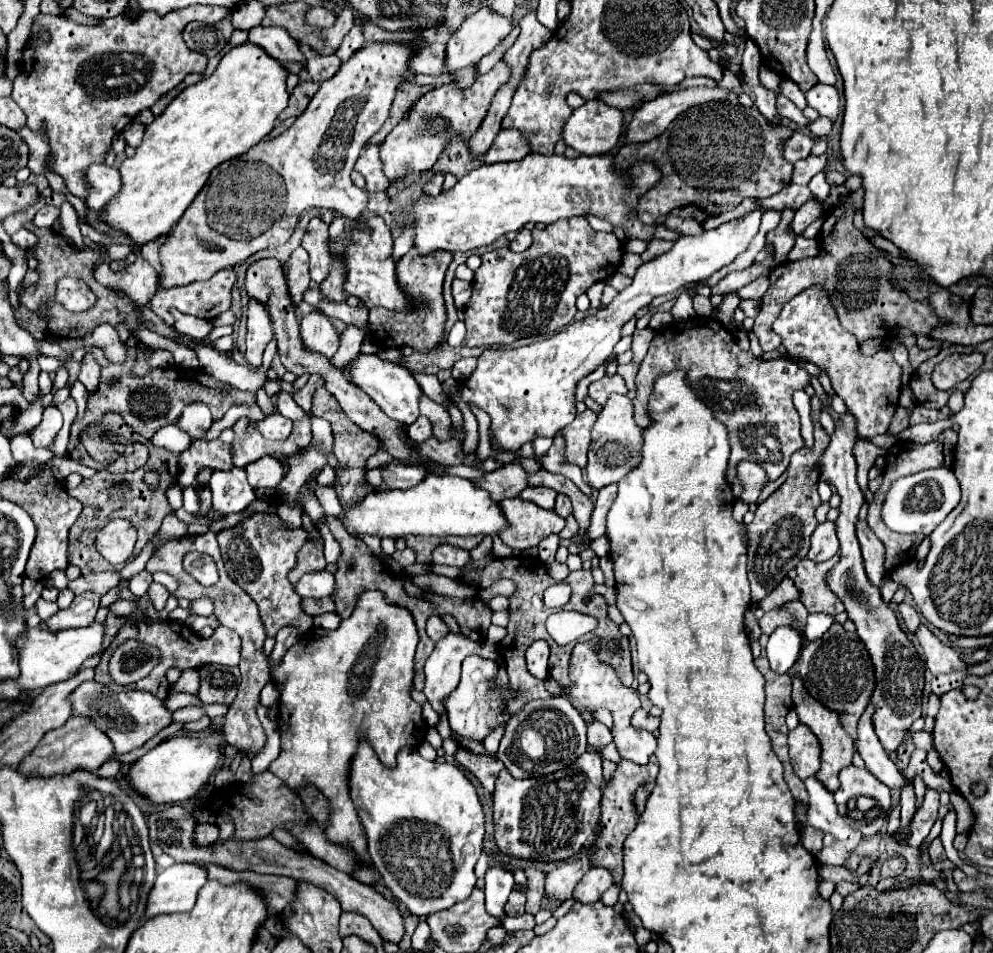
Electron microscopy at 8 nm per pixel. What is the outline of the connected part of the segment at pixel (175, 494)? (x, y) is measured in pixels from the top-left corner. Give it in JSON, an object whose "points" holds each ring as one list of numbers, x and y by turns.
{"points":[[173,484,173,486,167,490,167,500,169,500,169,504,171,504,173,510,177,510,177,508,183,506,183,494,181,494,181,490,179,490,179,484]]}

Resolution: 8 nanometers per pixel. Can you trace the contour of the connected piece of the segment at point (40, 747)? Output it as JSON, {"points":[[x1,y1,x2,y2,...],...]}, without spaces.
{"points":[[73,716,61,728,47,732,37,744,37,748,31,754,27,754,25,760,21,760,17,770,27,778,71,774,75,770,95,772,103,762,107,762,111,754,113,754,113,742,107,740,107,736,101,730,97,730,95,724,89,724,89,720]]}

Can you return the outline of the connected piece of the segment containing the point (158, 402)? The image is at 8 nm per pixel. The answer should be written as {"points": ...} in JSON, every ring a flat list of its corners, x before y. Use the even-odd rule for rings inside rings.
{"points":[[131,348,129,350,129,356,127,356,127,362,123,366,113,366,113,364,107,364,101,372,101,382,99,382,99,388,95,394,89,396,87,400,87,408,85,408,85,416,81,420,75,420,71,424,71,438,69,438,69,446,67,446,67,452,69,456,83,464,83,466,91,466,91,456,87,456,83,444,79,444,79,432,87,426,87,424,93,424,97,420,103,418,103,414,107,412,117,412,123,416,125,424,135,430,137,434,145,436,145,438,153,438,153,434,167,426,167,424,175,424,183,412,185,406,193,404,193,402,205,402,213,414,213,420,219,420,223,418,223,414,233,406,233,404,255,404,255,396,249,394,249,392,241,392,237,388,221,388,221,384,217,382,217,390,177,390,177,382,179,382,179,374,175,368,155,368,151,374,147,374,145,378,135,378,131,376,131,368,133,368,133,362,135,362,135,352,137,348],[113,376,119,376,119,382,115,386,107,386,107,380,113,378]]}

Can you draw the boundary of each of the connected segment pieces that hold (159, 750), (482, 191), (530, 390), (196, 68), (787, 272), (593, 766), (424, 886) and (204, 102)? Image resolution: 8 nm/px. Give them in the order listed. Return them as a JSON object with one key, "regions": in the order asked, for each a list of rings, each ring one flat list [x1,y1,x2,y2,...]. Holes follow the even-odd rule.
{"regions":[[[177,734,163,740,159,746,149,750,145,756,129,766,127,782,129,786,147,798,151,804,177,804,193,798,209,780,209,776,221,766,219,734]],[[527,154,523,160,517,162,499,162,499,164,481,164,479,168,471,170,463,178,457,180,457,184,449,190,443,190,439,196,421,196,413,204,405,206,395,214,395,220,401,228,415,228,413,236,413,248,419,252,419,256,429,256,437,250,447,252,469,252,475,248,483,248,493,244,497,238,517,232,523,228,525,222,543,222,551,224,559,218,569,216,585,216,595,214,611,224,623,226,629,212,635,212,637,198,645,188,651,188,661,174,653,164,633,164,633,168,621,176,619,172,613,172,613,156,579,156,575,160,569,160,565,156,541,156,541,154],[631,180,631,188,625,186,625,182]],[[753,210,743,218,725,222,719,228,707,230,707,232,703,232,699,236,683,236,683,238,679,238,675,242,675,246,669,252,665,252,663,256,659,256,659,258,655,258,651,262,645,262,637,270,637,274,633,278,633,284,627,286,623,292,619,292,617,298,607,308,601,308,597,314,589,314,583,320,565,326,563,330,559,330,551,338,529,344,529,346,523,346,523,348,513,348,513,350,487,348,479,356,479,368,467,380,461,382,461,386,459,386,461,398,465,402,473,402,477,408,485,410,491,416,491,430,493,430,495,438,499,440,499,444,505,450,519,450,525,442,533,442,539,436,553,438,565,424,573,422,573,416,575,416,575,386,583,376,593,372,601,362,605,362,613,354,613,348,621,338,621,334,619,334,621,326,629,318,633,318,637,310,649,306,655,296,675,292,675,290,683,288,689,282,705,280,713,272,721,270,727,264,731,264,737,254,747,250,749,242,753,240,753,236,759,230,759,222,761,222,761,210]],[[189,6,185,10,177,10,177,12,169,12,169,16,153,16,153,12,143,12,143,14,131,14,131,12,123,12,119,16,113,16,109,20,103,20,101,24,93,24,93,26,83,26,83,24,77,24,65,16,47,16,47,14,39,14,33,22,33,34,29,38,29,44,27,48,23,48,23,58,21,58,21,74,13,80,13,100,19,104,19,108,25,112,27,116,27,126,37,132,45,126,47,130,47,136,49,136,49,146,51,146,51,154,55,156,55,164,49,168,53,170,55,174,63,176,67,188,71,194,79,196,79,198,85,198,85,176,83,176,83,170,89,166,89,164,99,164,105,160,105,152,111,148,111,138,115,134,119,134,141,110,145,108,151,108,163,94,167,94,171,88,175,88,187,74,191,72,203,72,205,66,207,66,207,58,205,56,199,56,197,52,189,50,183,42,183,28,191,22,191,20,199,20,203,24,213,25,219,20,223,20,227,14,231,14,231,8,225,8,225,6],[39,30,47,30,51,34,51,42,41,42,37,32]],[[859,188,857,192,851,192,847,204,839,208,831,208,825,214,825,224,819,234,823,248,825,248,823,256,805,258,797,262,783,262,771,270,769,290,763,296,763,308,753,324,753,334,757,336,759,346,765,352,777,350,781,346,781,338,771,328,781,308,787,304,787,300,791,300,793,296,797,296,801,290,809,288,811,284,825,284,825,288,829,290,833,298,841,324,849,332,853,332,859,342,865,342,869,338,883,340,883,334,887,336,889,330,897,326,903,326,915,334,917,332,929,334,935,328,937,316,929,308,927,300,915,302,905,292,897,290,889,282,893,264,883,254,879,254,879,250,871,242,867,242,857,228,853,228,853,212,861,208,861,204,863,204,863,192]],[[587,750,563,770,537,778,517,780,509,770,501,770,493,792,495,844,499,852,539,862,567,860,579,854,593,836,599,820,601,786,601,756,595,750]],[[361,742,353,756,349,784,351,798,367,832,371,862,381,872,381,878,385,878,385,886,401,904,405,904,413,914,425,916,437,910,447,910,469,898,477,880,473,870,483,848,485,816,475,786,461,768,447,762,429,762,421,758,415,748,403,748,397,756,397,766,385,768,371,746]],[[241,44,231,48,219,62,213,76,187,86,165,110,157,116,145,130,143,142,135,148,133,158,125,158,119,164,121,190,105,206,101,220,107,222,113,230,129,236,137,246,157,240,163,234,169,234,177,220,183,216,187,206,193,202,197,192,205,186,211,170,225,160,245,154,251,146,261,142,275,128,277,116,287,108,287,70,281,68,277,60,261,52,255,44]]]}

